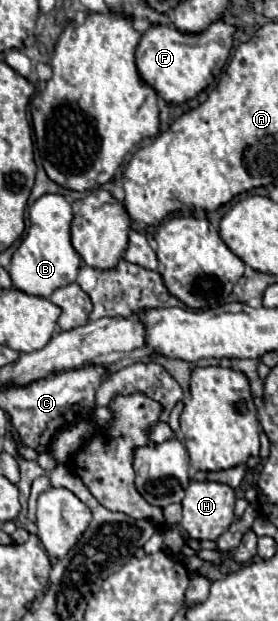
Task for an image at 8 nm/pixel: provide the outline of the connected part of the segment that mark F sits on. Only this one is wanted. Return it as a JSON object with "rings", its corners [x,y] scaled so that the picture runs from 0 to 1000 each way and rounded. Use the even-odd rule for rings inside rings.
{"rings":[[[809,29],[759,35],[745,48],[709,55],[673,55],[594,39],[550,39],[507,58],[493,74],[493,110],[514,129],[550,138],[594,164],[644,167],[687,161],[795,119],[838,77],[845,48],[853,45]]]}

